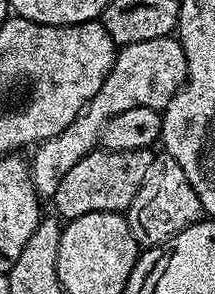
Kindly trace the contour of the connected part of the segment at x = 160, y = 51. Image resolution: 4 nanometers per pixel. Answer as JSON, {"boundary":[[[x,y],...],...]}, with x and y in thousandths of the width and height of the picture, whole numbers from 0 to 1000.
{"boundary":[[[814,119],[698,129],[698,143],[623,143],[572,153],[544,173],[512,252],[493,252],[474,293],[456,293],[456,320],[437,320],[437,333],[409,340],[409,357],[344,401],[344,415],[326,415],[326,429],[307,429],[307,442],[288,442],[288,456],[200,480],[153,514],[172,517],[140,531],[149,650],[167,656],[172,670],[237,673],[270,646],[270,619],[288,619],[288,605],[307,605],[307,588],[344,565],[344,551],[363,551],[405,517],[433,514],[465,490],[465,463],[502,432],[512,408],[549,388],[577,384],[581,374],[623,374],[623,361],[679,361],[730,374],[763,371],[800,344],[819,310],[856,289],[870,259],[865,184]]]}

